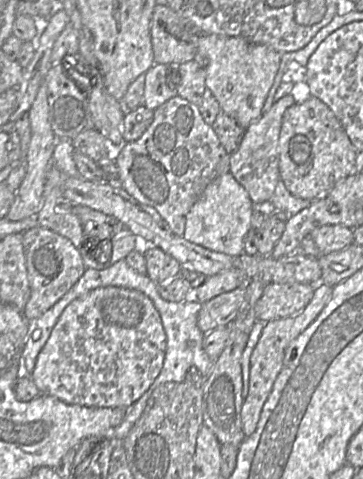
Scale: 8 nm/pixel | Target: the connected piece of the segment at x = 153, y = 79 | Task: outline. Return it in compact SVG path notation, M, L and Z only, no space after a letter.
M155 63L145 73L143 104L150 110L178 95L174 80L178 78L179 67Z

